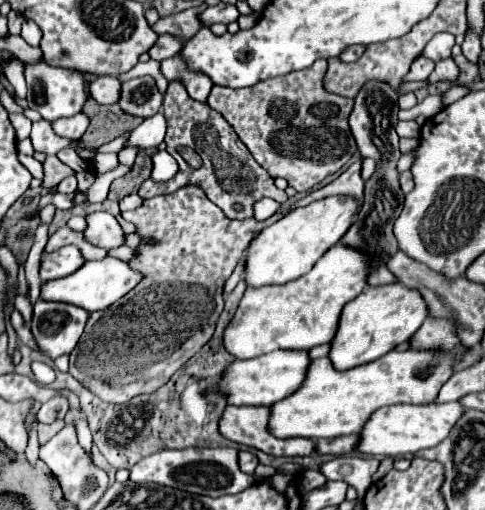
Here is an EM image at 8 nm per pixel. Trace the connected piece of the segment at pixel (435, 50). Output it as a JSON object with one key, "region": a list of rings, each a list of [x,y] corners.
{"region":[[[442,31],[442,33],[436,33],[436,35],[430,39],[430,43],[424,47],[422,55],[430,57],[430,59],[434,59],[434,61],[440,61],[440,59],[444,59],[444,57],[450,55],[450,49],[452,49],[452,47],[454,47],[454,35]]]}

